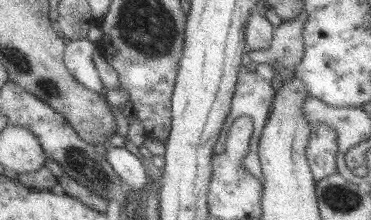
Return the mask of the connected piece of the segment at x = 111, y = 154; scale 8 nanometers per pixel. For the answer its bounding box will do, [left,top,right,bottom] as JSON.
[104,146,151,194]

